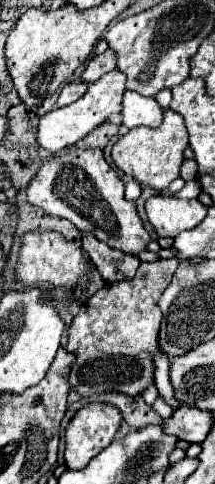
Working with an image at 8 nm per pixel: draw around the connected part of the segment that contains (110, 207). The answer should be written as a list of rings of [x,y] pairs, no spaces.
[[[74,145],[58,151],[38,169],[34,179],[30,179],[26,195],[28,203],[44,209],[48,215],[64,217],[80,231],[90,231],[98,241],[128,255],[144,251],[150,241],[134,203],[124,199],[124,181],[104,161],[100,149],[78,149]]]

